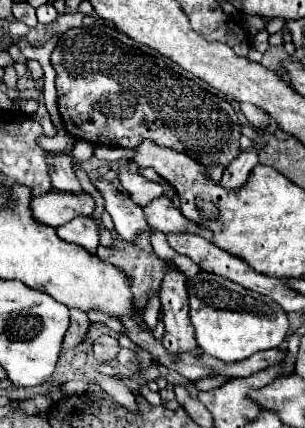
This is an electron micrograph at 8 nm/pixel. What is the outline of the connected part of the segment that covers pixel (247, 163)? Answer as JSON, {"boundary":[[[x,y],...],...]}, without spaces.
{"boundary":[[[256,146],[250,148],[250,150],[242,150],[240,156],[226,168],[226,172],[224,172],[222,180],[220,180],[220,186],[222,186],[224,190],[228,190],[228,192],[240,190],[240,188],[246,184],[252,168],[254,168],[256,164],[258,164]]]}

